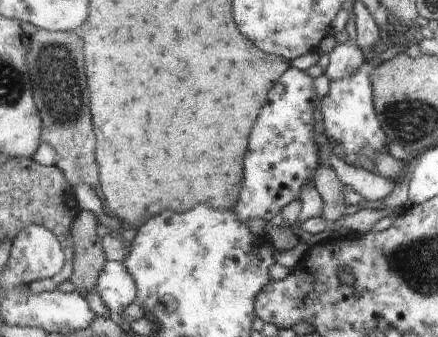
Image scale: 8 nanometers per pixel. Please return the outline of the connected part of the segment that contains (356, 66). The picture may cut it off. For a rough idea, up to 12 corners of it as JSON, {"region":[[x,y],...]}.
{"region":[[356,41],[338,44],[329,52],[324,73],[332,80],[352,76],[363,65]]}

